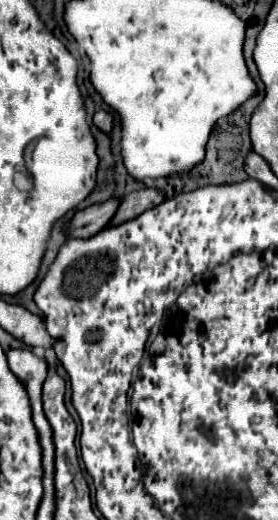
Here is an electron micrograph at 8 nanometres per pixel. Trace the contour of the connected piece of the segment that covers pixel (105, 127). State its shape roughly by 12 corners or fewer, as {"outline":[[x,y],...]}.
{"outline":[[99,110],[93,114],[93,124],[109,134],[113,126],[111,114]]}

